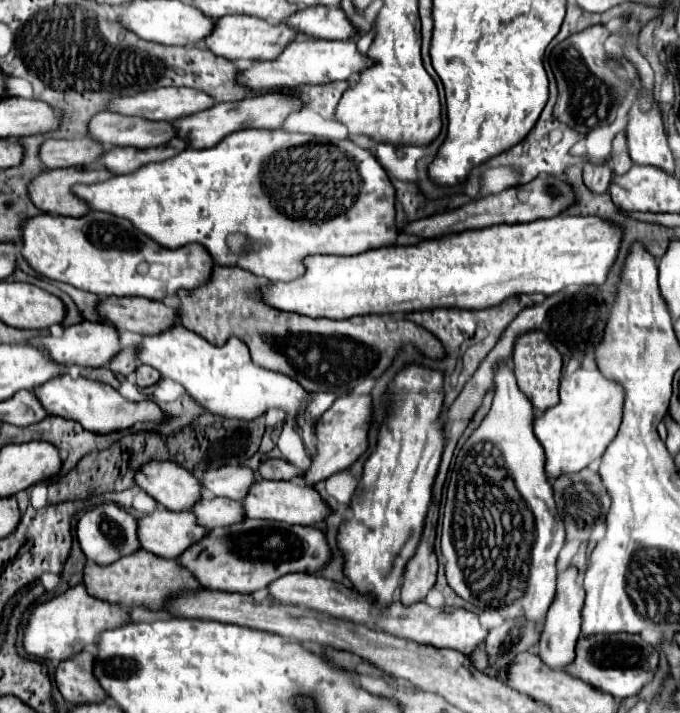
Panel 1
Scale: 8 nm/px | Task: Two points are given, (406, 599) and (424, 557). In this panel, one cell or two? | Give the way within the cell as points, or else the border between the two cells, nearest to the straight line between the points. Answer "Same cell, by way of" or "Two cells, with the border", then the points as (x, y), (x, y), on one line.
Same cell, by way of (419, 583)

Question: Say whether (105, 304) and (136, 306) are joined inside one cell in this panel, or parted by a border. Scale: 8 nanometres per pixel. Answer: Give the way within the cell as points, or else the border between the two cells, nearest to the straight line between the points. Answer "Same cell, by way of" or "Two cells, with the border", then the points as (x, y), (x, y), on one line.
Same cell, by way of (120, 312)

